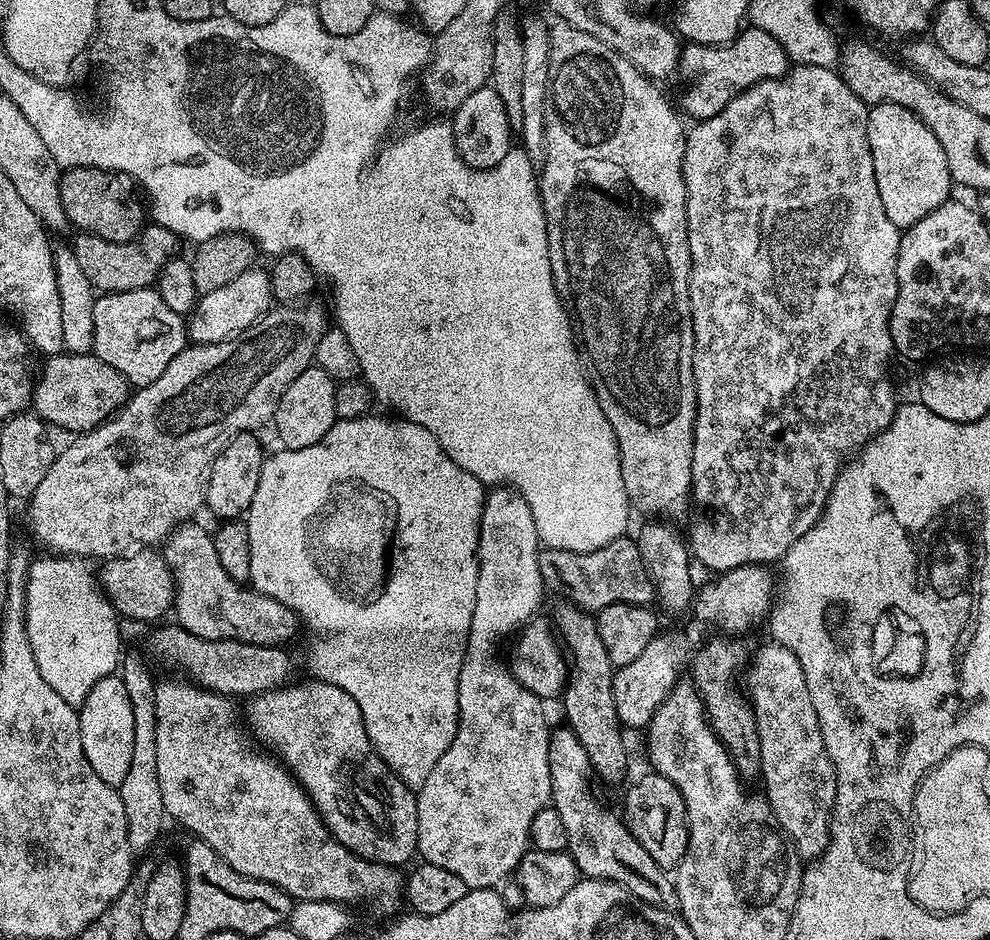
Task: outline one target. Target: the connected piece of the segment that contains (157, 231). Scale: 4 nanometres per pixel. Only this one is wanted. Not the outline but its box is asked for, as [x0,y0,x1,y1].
[70,222,177,294]

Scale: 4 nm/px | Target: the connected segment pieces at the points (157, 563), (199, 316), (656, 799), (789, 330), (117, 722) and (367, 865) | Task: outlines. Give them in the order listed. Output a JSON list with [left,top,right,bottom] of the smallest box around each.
[[98,550,176,622],[187,267,273,344],[622,771,688,870],[682,64,901,574],[78,675,134,789],[156,679,406,911]]

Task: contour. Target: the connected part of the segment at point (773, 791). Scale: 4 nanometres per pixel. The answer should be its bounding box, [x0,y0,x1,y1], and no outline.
[746,642,836,861]

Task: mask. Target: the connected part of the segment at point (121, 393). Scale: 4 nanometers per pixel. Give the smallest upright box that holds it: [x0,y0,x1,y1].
[34,354,128,434]

